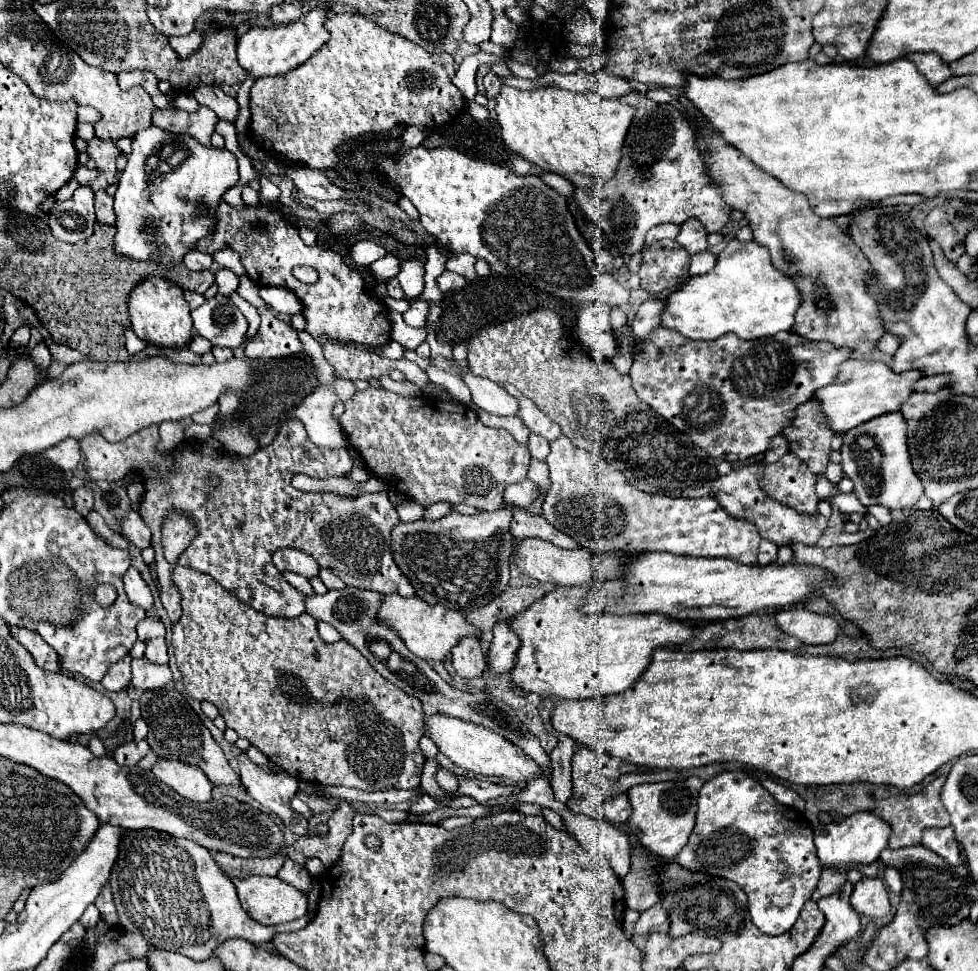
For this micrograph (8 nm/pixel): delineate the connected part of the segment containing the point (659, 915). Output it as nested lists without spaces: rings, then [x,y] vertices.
[[[656,904],[654,908],[640,914],[638,922],[634,924],[632,936],[650,936],[654,932],[668,932],[668,926],[670,922],[666,910],[660,904]]]

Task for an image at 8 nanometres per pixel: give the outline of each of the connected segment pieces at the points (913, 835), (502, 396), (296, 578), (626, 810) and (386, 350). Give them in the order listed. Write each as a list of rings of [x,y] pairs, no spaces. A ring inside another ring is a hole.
[[[938,776],[936,780],[932,780],[924,790],[920,790],[914,796],[890,796],[886,800],[880,800],[876,804],[874,814],[880,816],[882,820],[886,820],[892,826],[892,834],[890,834],[890,848],[902,848],[902,846],[912,846],[912,844],[920,844],[920,836],[924,828],[944,828],[950,824],[950,818],[946,814],[946,808],[942,806],[940,794],[942,794],[942,786],[944,786],[946,776]]]
[[[464,344],[454,346],[452,358],[454,358],[454,362],[458,362],[458,376],[470,388],[472,402],[480,410],[484,410],[488,414],[496,414],[496,416],[512,416],[512,414],[516,414],[518,402],[516,402],[514,396],[510,396],[502,386],[490,382],[488,378],[474,376],[472,370],[468,370],[466,346]]]
[[[283,572],[283,576],[289,584],[302,592],[305,596],[311,596],[314,594],[314,590],[309,581],[303,576],[294,574],[293,572]]]
[[[618,794],[614,798],[606,798],[604,814],[606,814],[608,822],[624,824],[630,818],[630,814],[632,814],[632,806],[628,802],[628,796],[626,794]]]
[[[390,342],[384,348],[382,346],[380,348],[374,348],[374,354],[384,356],[384,358],[390,358],[390,360],[398,360],[404,354],[404,348],[398,342]]]

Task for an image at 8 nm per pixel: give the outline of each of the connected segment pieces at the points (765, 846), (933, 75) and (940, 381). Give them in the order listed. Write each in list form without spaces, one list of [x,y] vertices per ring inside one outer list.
[[[742,770],[722,772],[704,782],[698,796],[696,826],[676,862],[688,870],[700,870],[712,876],[734,880],[748,896],[752,922],[760,928],[760,932],[772,936],[784,934],[794,926],[798,912],[810,900],[820,880],[820,862],[814,854],[814,832],[804,814],[776,802],[768,790],[764,790]]]
[[[914,52],[910,56],[906,56],[910,62],[916,64],[918,72],[924,74],[928,78],[928,82],[932,86],[942,84],[946,78],[950,78],[950,66],[946,62],[942,62],[942,58],[938,58],[938,54],[922,54],[922,52]]]
[[[942,374],[940,376],[930,376],[930,378],[924,376],[922,380],[916,382],[914,390],[916,392],[936,392],[936,390],[940,390],[944,386],[946,386],[946,378],[942,378]]]

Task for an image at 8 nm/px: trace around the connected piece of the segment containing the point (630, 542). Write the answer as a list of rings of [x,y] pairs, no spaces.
[[[566,436],[550,442],[550,454],[546,458],[550,468],[550,490],[542,504],[542,516],[560,532],[574,538],[582,548],[588,550],[612,550],[612,548],[628,548],[628,550],[650,550],[650,552],[670,552],[682,556],[696,558],[730,558],[740,564],[756,564],[760,536],[754,524],[728,516],[714,498],[668,498],[668,496],[652,496],[646,494],[626,482],[626,476],[616,470],[610,462],[606,462],[598,454],[590,454],[582,448],[576,448]]]

